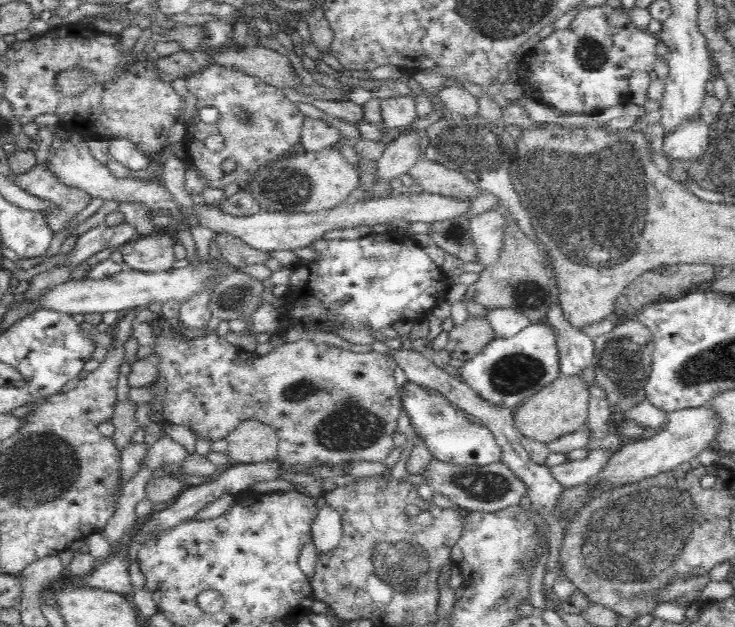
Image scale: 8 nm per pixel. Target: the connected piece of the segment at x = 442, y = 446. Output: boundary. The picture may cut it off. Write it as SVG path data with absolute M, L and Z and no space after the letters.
M407 382L401 389L401 403L406 414L410 417L411 426L413 430L415 430L415 434L425 443L434 458L440 459L442 462L454 463L457 465L478 466L501 461L501 446L497 443L490 429L484 426L476 426L474 422L470 421L468 416L466 416L467 412L448 400L444 393L434 390L432 387L413 382Z

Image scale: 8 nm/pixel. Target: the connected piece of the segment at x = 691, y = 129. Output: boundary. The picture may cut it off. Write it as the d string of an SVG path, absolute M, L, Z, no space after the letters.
M698 116L696 120L680 124L676 132L668 134L664 138L664 155L670 159L698 160L706 156L706 150L710 144L710 128L706 122Z

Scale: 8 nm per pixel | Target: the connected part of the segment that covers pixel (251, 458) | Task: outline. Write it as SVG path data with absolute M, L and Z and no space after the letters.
M242 421L226 439L230 463L252 464L276 458L278 435L260 421Z

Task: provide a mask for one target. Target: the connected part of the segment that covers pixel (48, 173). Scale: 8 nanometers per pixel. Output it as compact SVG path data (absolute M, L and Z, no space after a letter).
M46 163L37 165L28 172L12 174L10 179L28 193L60 206L60 209L41 211L54 232L64 229L65 225L92 200L92 195L86 191L58 181Z

